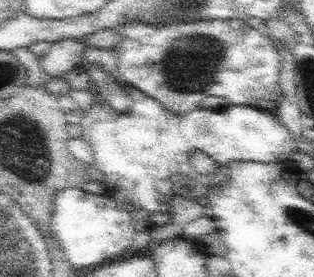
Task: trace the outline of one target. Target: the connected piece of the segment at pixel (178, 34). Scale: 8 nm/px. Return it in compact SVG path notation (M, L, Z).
M200 20L192 24L126 22L116 30L122 36L114 48L118 54L118 74L128 86L158 100L168 112L188 114L206 96L222 96L230 106L254 106L268 112L278 110L284 98L278 84L282 56L264 30L248 28L246 20Z

